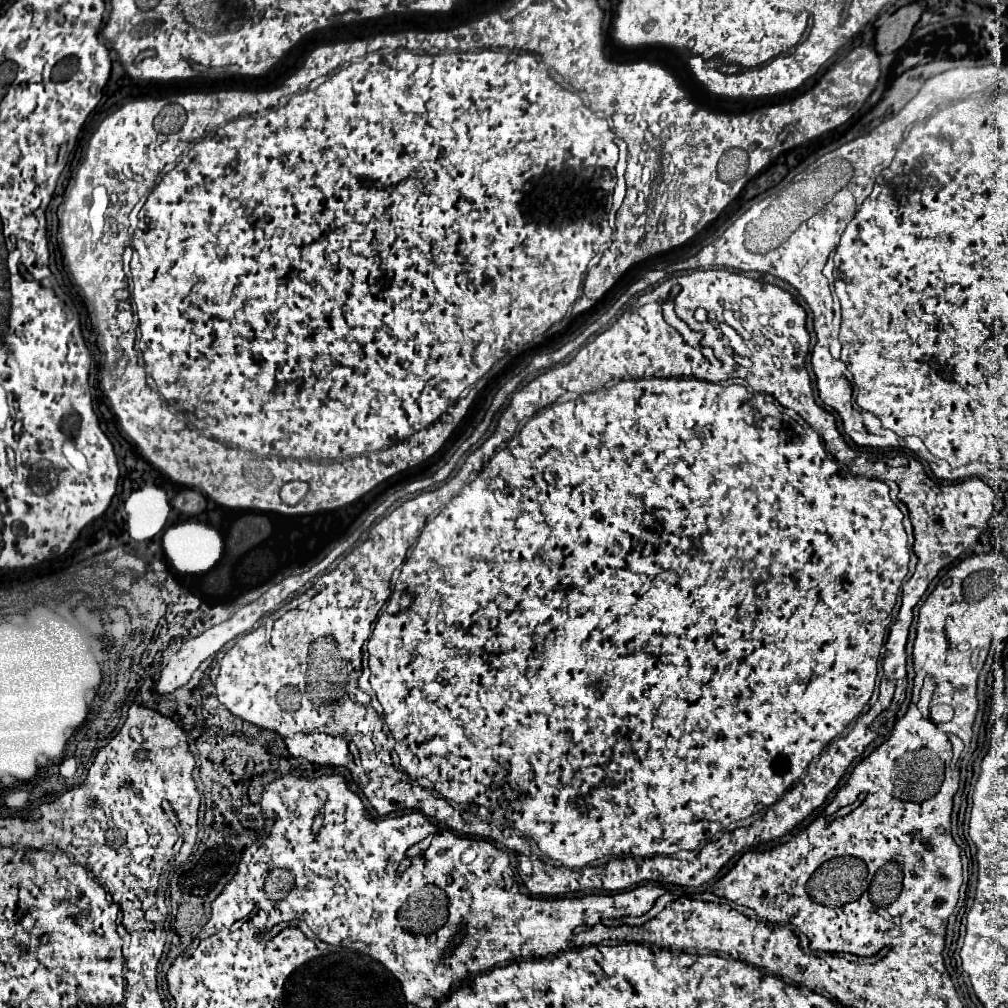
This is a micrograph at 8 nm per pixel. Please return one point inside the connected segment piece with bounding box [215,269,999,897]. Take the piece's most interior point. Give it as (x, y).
(639, 622)

